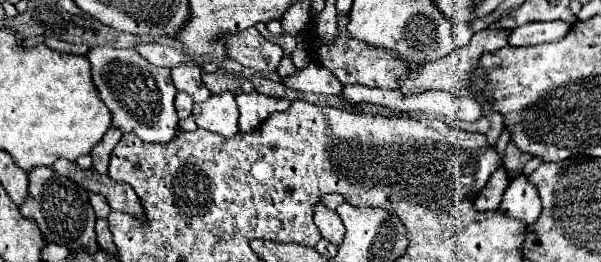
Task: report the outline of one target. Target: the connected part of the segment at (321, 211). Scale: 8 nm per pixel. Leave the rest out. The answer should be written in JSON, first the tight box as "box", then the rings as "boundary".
{"box":[313,202,345,244],"boundary":[[[317,202],[317,206],[313,206],[313,212],[315,212],[315,224],[321,236],[333,244],[341,244],[345,236],[345,226],[337,216],[337,212],[329,210],[323,202]]]}

